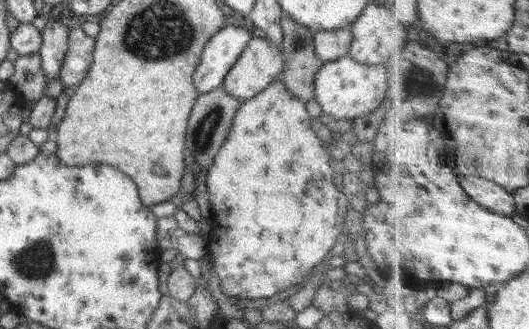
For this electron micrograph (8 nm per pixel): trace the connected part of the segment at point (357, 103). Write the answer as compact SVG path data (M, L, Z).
M343 56L332 62L324 62L315 74L314 98L319 102L323 114L331 115L335 119L361 119L363 115L373 113L374 109L385 99L388 88L387 68L384 64L375 66L357 63L351 56Z

